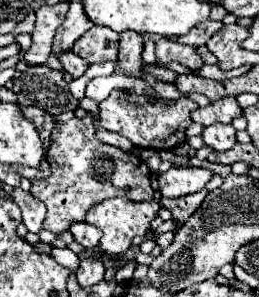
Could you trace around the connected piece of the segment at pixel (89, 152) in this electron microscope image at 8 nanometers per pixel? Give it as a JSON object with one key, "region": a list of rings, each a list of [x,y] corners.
{"region":[[[87,113],[85,117],[73,117],[65,123],[55,123],[51,133],[51,147],[47,151],[47,161],[51,163],[51,175],[47,179],[31,181],[31,195],[45,203],[47,217],[43,221],[43,229],[51,233],[63,233],[73,223],[85,221],[85,211],[89,207],[111,199],[125,197],[135,203],[151,201],[151,171],[147,163],[131,153],[107,143],[101,143],[93,131],[93,117]]]}

